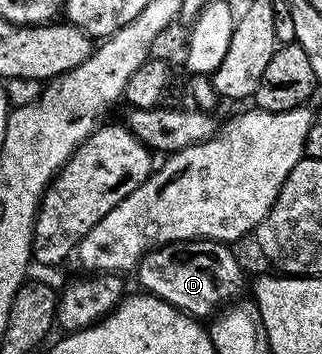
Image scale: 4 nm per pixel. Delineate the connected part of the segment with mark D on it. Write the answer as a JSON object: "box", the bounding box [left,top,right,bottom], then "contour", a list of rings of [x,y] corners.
{"box":[134,239,244,321],"contour":[[[187,239],[181,243],[167,243],[165,247],[156,247],[152,251],[147,251],[141,257],[140,264],[134,268],[134,276],[136,275],[137,281],[144,286],[141,288],[147,294],[156,295],[197,321],[204,321],[233,302],[239,296],[236,294],[244,287],[244,271],[240,268],[240,263],[232,250],[229,244],[219,243],[217,239]]]}

